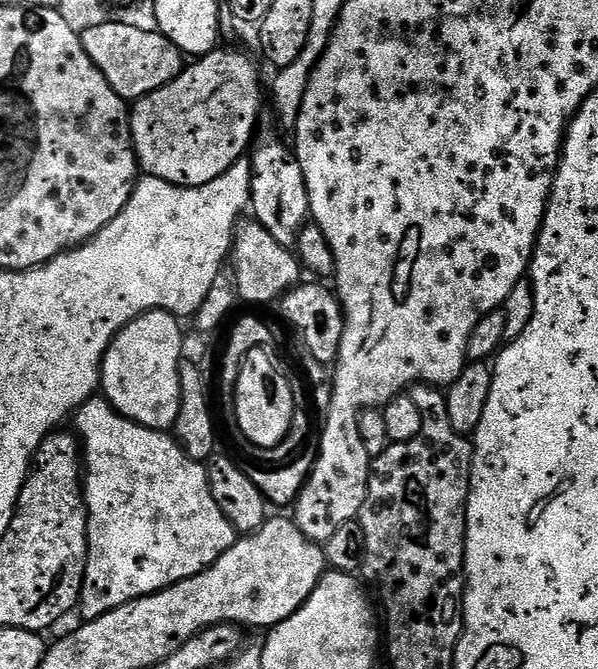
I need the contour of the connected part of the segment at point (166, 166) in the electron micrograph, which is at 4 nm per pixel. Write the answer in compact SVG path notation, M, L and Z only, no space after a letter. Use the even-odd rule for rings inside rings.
M221 47L217 51L209 52L208 55L201 56L195 62L189 63L184 71L173 78L169 84L162 86L158 90L154 90L149 96L144 96L131 105L132 146L136 150L139 167L147 175L153 176L154 178L162 178L162 182L170 182L174 186L182 186L183 188L206 186L206 182L214 182L214 178L226 174L226 170L230 170L230 166L234 166L234 162L241 160L245 153L249 151L250 145L254 140L252 131L256 128L256 118L260 114L260 72L256 69L255 62L246 53L231 52L230 49L223 48Z

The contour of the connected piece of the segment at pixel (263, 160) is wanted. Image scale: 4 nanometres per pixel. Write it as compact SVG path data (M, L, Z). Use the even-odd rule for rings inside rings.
M268 132L259 140L260 137L250 152L252 162L250 212L263 228L270 230L274 242L278 242L284 248L295 249L298 234L310 220L306 174L302 174L302 166L296 160L295 151L289 145L287 148L274 133Z

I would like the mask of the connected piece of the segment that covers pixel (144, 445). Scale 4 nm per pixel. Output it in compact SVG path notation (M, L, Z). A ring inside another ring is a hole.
M103 398L90 399L81 408L76 409L75 420L74 432L82 449L84 505L88 511L88 561L84 567L84 581L78 605L78 612L84 615L85 621L96 620L118 606L129 604L131 600L153 596L155 592L161 592L163 588L168 588L171 584L177 584L202 570L211 568L213 562L222 554L226 554L226 550L230 550L230 546L236 543L238 539L236 528L230 526L226 514L218 510L218 502L214 502L214 494L210 494L207 467L199 460L191 460L168 432L156 432L153 428L135 424L134 421L126 419L121 412L115 412L112 409L112 403Z

